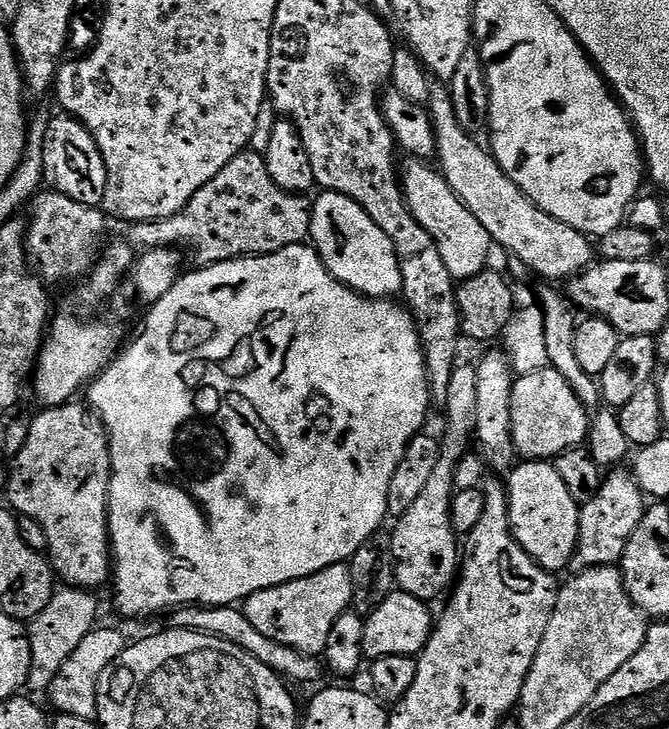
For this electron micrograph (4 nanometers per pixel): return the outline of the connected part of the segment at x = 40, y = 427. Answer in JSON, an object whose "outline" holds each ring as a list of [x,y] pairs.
{"outline":[[[69,402],[56,408],[44,408],[27,425],[28,436],[15,453],[12,473],[8,476],[8,500],[20,516],[42,522],[46,530],[47,559],[52,571],[65,585],[97,590],[110,580],[112,550],[108,539],[108,491],[112,477],[112,455],[108,429],[91,407]]]}

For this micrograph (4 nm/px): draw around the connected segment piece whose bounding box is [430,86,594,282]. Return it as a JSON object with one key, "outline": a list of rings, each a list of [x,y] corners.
{"outline":[[[433,87],[430,111],[436,130],[439,171],[446,178],[450,190],[454,190],[454,194],[458,194],[460,201],[472,211],[478,222],[486,226],[486,234],[490,234],[493,245],[500,247],[501,244],[509,252],[509,257],[521,260],[525,269],[532,271],[533,268],[548,282],[558,282],[558,279],[567,281],[593,263],[593,241],[583,232],[574,230],[574,226],[566,226],[566,222],[558,222],[558,218],[543,212],[504,173],[502,166],[498,166],[491,151],[485,145],[483,148],[479,139],[473,138],[459,125],[447,87]]]}

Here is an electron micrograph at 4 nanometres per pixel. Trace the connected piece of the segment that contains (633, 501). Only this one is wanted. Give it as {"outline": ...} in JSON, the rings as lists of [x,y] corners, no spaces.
{"outline":[[[620,470],[609,471],[612,473],[610,473],[609,476],[607,473],[607,475],[601,479],[598,494],[594,494],[594,498],[590,498],[590,502],[586,502],[581,507],[576,554],[570,565],[573,573],[582,572],[586,568],[606,568],[619,565],[620,559],[624,557],[626,542],[630,538],[630,534],[634,534],[634,526],[638,526],[638,522],[642,522],[642,514],[646,507],[644,491],[640,489],[640,484],[636,481],[636,477],[631,471],[616,471]]]}

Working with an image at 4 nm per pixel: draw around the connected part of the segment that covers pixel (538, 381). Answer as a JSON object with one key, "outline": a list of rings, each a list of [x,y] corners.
{"outline":[[[551,366],[536,368],[512,385],[510,422],[512,444],[521,457],[530,460],[551,461],[566,450],[581,447],[588,439],[590,412],[584,407],[570,382]]]}

